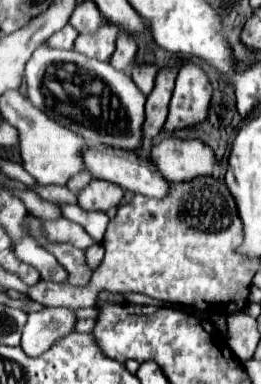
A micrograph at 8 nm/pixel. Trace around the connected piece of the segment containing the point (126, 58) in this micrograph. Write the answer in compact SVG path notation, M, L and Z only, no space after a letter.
M118 33L118 41L116 41L116 51L112 53L110 57L110 65L114 69L130 69L130 63L134 61L134 55L138 51L138 45L136 45L136 39L134 37L128 37L128 33Z

